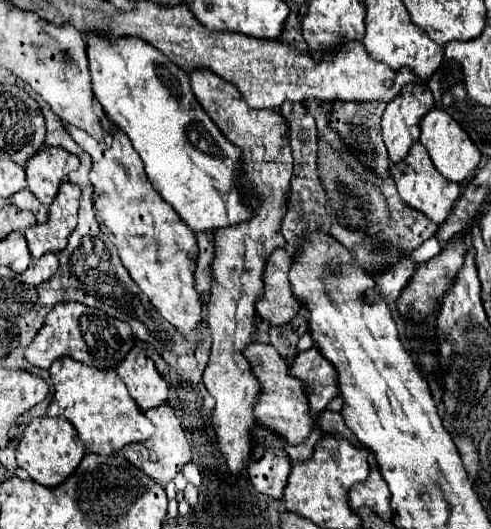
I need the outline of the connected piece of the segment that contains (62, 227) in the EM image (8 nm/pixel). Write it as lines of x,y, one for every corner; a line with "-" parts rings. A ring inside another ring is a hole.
63,183
55,201
49,207
49,219
45,225
25,231
29,253
33,259
43,257
43,253
59,253
67,245
67,237
77,225
81,189
75,183

